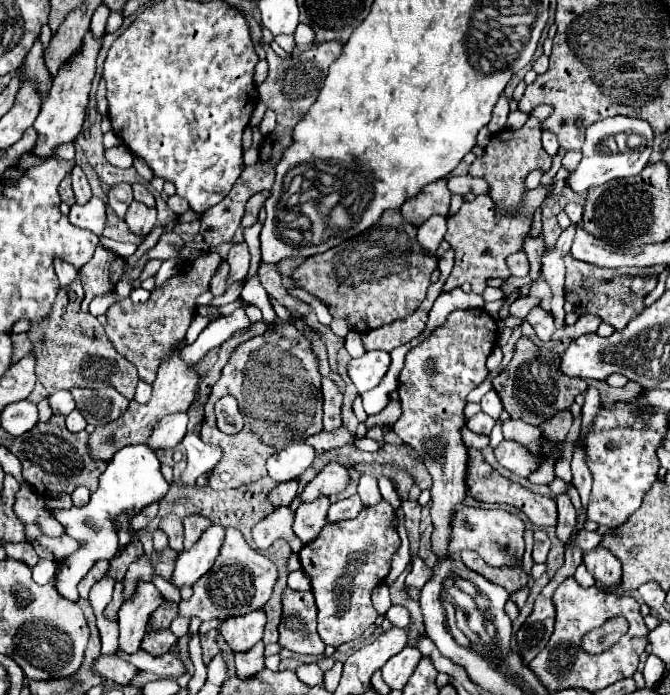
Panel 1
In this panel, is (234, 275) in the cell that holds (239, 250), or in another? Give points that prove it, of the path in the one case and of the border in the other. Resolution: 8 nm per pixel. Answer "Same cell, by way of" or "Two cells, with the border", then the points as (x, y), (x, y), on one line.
Same cell, by way of (238, 263)

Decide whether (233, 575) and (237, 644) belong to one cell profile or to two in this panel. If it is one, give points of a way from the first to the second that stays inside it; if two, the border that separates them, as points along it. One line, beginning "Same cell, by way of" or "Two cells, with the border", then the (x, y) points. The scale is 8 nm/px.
Two cells, with the border (222, 622), (225, 621), (225, 619), (228, 619), (229, 617), (238, 617), (262, 609)

